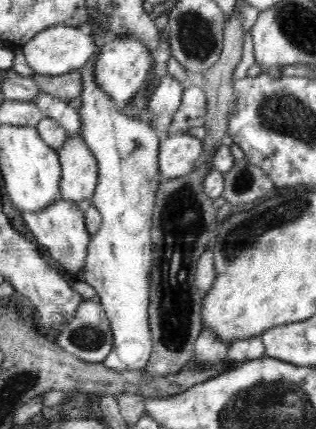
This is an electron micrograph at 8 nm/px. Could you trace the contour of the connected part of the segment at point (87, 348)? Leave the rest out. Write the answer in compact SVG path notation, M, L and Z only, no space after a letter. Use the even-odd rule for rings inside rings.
M84 300L54 340L64 351L86 362L102 362L113 348L113 332L100 303Z

